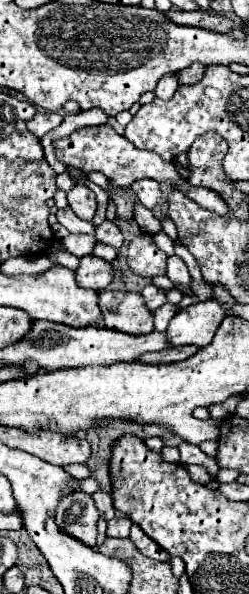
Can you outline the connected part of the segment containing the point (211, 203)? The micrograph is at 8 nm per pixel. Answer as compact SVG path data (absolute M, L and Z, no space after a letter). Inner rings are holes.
M103 124L103 126L89 126L89 128L81 128L81 130L75 130L73 134L69 134L67 138L61 138L55 142L55 148L57 148L57 158L61 162L65 162L67 166L75 166L79 170L83 170L85 174L91 172L91 170L97 170L97 172L103 172L109 180L113 180L115 184L119 186L131 186L133 182L137 180L143 180L143 178L151 178L151 180L157 180L157 182L165 182L169 186L173 186L175 190L183 192L185 196L189 196L193 202L197 202L201 208L205 210L211 210L219 216L225 216L229 214L229 206L227 202L223 202L221 194L217 194L215 190L209 190L209 188L195 188L191 186L179 172L177 172L177 166L173 162L165 162L161 160L157 154L151 154L147 150L139 150L135 148L129 140L125 140L121 134L117 134L109 124Z

